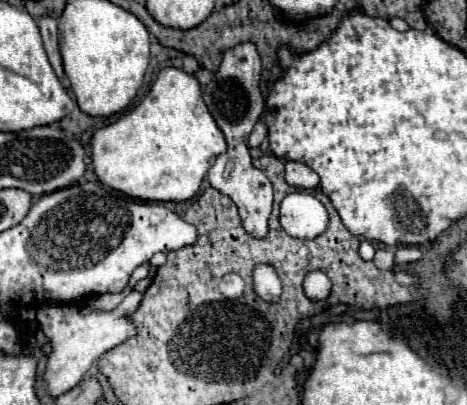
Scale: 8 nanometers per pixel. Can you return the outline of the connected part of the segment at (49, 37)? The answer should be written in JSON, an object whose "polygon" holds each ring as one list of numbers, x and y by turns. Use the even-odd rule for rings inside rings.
{"polygon":[[41,17,37,19,41,37,43,37,43,45,49,57,49,63,53,65,55,75,63,81,65,73,63,73,63,63,61,63,61,55,59,55,59,29,57,29,57,19,53,17]]}

